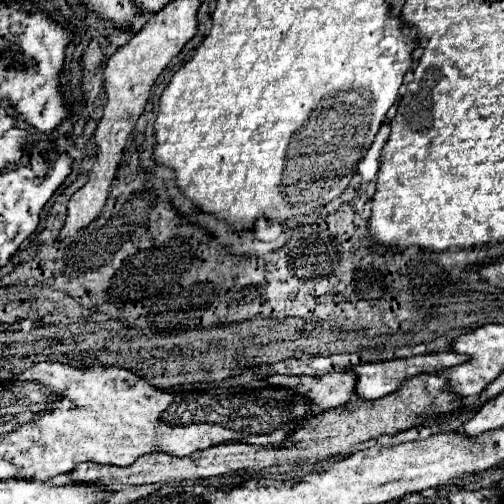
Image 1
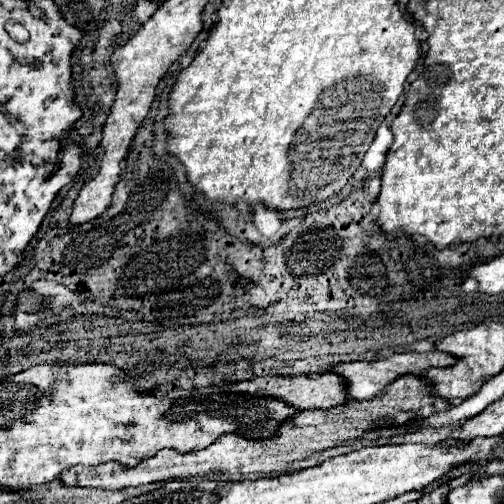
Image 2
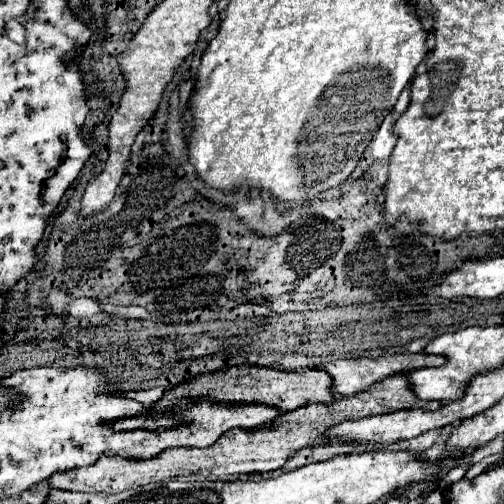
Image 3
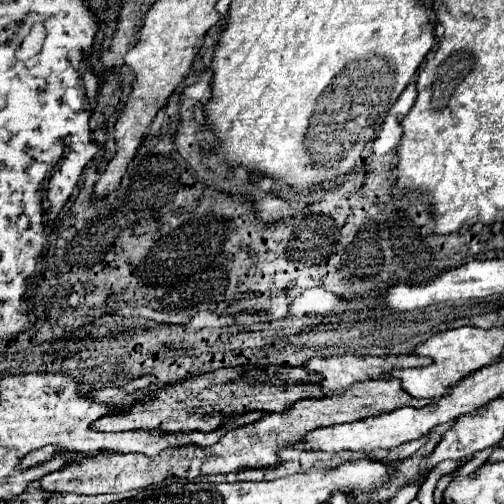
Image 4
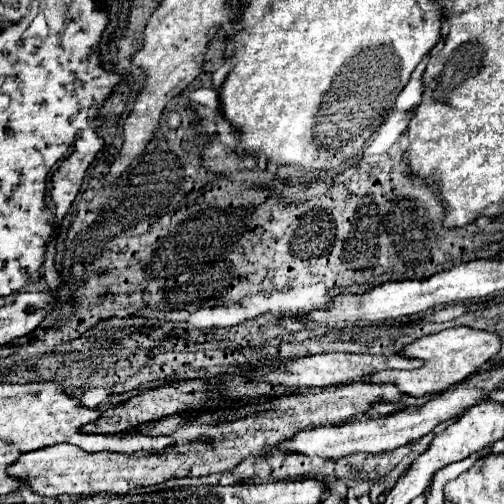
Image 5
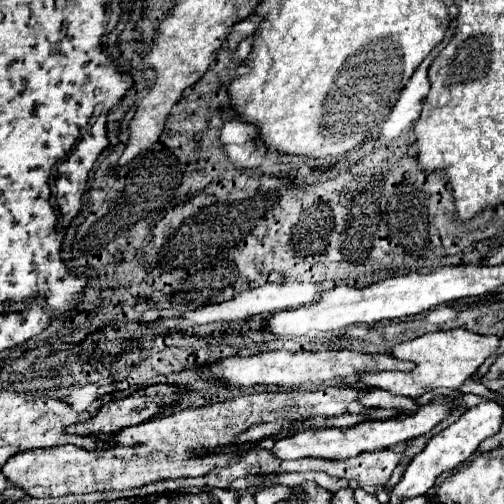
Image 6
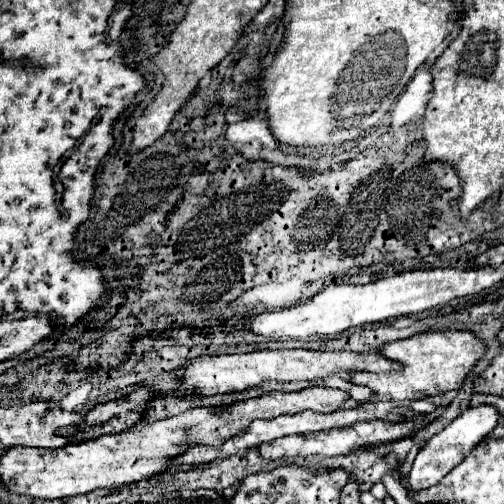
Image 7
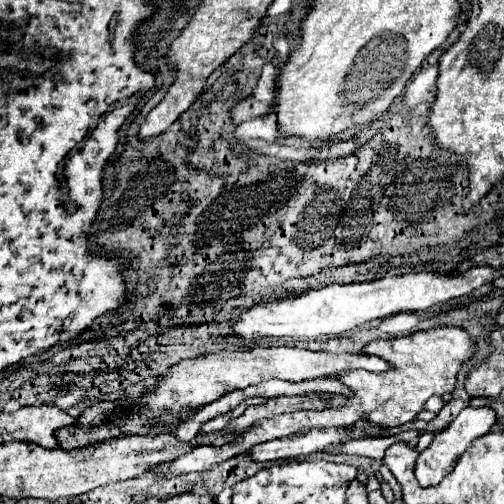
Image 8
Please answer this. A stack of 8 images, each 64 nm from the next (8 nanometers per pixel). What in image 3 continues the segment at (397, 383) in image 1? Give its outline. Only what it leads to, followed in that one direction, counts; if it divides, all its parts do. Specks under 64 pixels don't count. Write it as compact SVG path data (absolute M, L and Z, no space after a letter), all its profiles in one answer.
M358 358L322 364L318 368L332 376L332 392L340 396L354 396L366 392L378 380L392 376L392 360L388 358Z

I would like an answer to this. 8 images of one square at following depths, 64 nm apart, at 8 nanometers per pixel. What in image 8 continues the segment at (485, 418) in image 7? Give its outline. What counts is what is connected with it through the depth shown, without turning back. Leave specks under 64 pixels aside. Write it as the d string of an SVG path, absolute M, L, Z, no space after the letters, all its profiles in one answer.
M482 406L482 408L464 408L454 420L452 424L438 432L432 440L432 444L420 452L418 460L416 460L416 468L414 468L414 474L416 474L416 480L420 486L436 486L440 484L440 480L452 472L452 468L456 466L458 458L466 452L466 448L480 436L484 436L486 432L490 432L490 428L496 424L496 412L488 406Z

